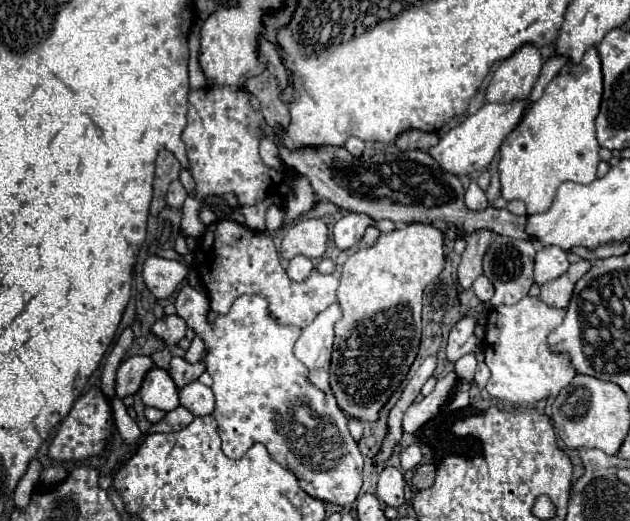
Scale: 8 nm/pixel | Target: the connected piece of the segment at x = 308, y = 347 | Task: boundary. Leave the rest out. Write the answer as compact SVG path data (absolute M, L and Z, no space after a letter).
M332 303L328 309L320 311L316 319L302 329L300 339L294 345L294 355L310 369L310 381L328 391L328 371L330 371L330 353L334 343L334 323L342 317L342 307Z

